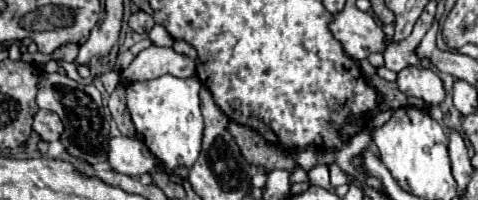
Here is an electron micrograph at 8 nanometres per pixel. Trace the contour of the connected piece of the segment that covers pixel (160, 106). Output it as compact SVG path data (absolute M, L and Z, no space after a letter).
M163 75L151 81L133 81L125 87L127 91L127 109L131 115L131 121L137 129L137 133L143 137L143 143L151 149L151 153L163 163L167 169L177 169L177 167L191 167L201 149L201 139L203 139L203 115L199 107L199 89L201 83L195 79L179 79L173 75Z

